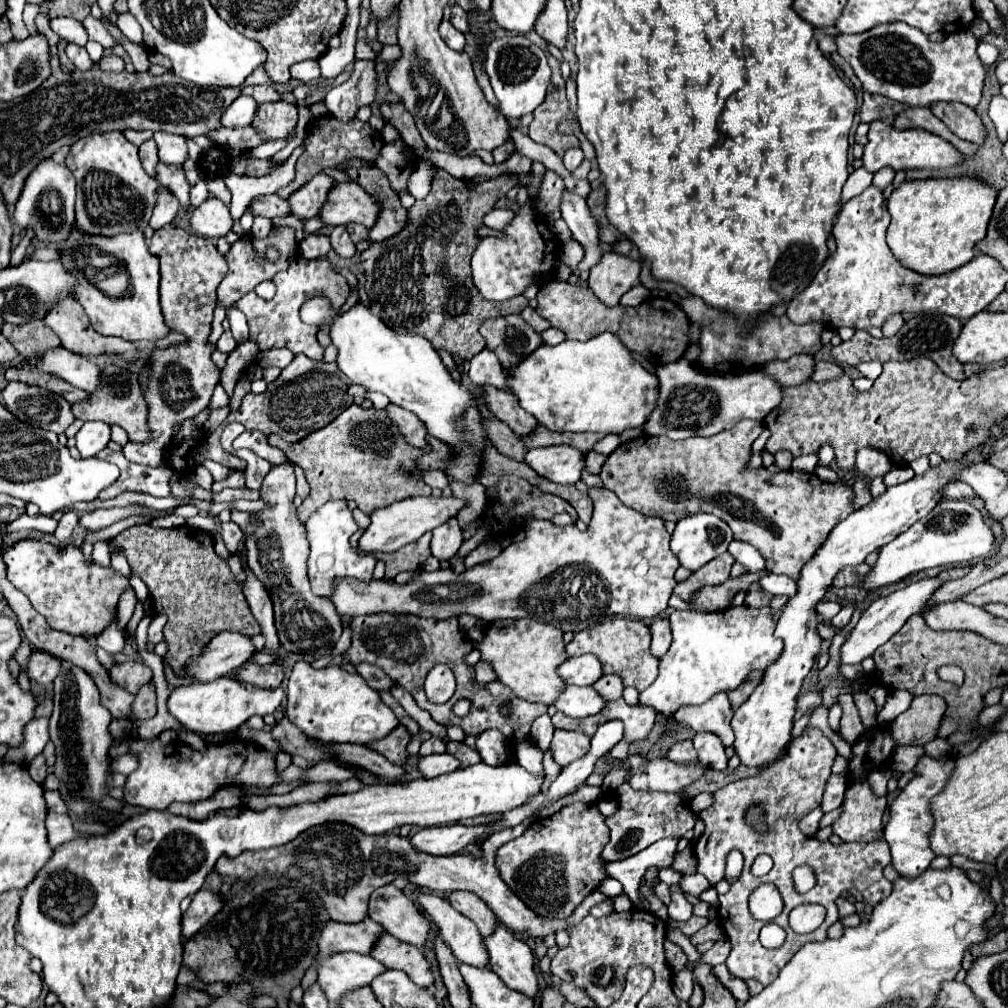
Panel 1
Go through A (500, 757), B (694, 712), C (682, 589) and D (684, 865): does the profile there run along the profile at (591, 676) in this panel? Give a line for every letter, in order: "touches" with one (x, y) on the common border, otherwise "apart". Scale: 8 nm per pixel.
A: apart
B: apart
C: apart
D: apart

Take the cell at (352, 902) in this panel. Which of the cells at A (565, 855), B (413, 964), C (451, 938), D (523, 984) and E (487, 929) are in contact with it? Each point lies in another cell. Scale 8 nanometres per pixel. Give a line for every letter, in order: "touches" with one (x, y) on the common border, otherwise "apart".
A: touches (533, 909)
B: apart
C: touches (433, 891)
D: touches (512, 930)
E: touches (479, 898)

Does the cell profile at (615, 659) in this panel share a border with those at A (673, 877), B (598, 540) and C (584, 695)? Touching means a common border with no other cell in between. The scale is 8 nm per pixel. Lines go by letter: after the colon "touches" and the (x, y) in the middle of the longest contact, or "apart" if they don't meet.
A: apart
B: touches (608, 618)
C: apart

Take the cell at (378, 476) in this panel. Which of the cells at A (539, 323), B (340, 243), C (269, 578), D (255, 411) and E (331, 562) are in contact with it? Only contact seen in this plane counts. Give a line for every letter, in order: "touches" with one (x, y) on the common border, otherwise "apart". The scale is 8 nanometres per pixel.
A: apart
B: apart
C: touches (297, 516)
D: touches (312, 432)
E: touches (323, 504)

